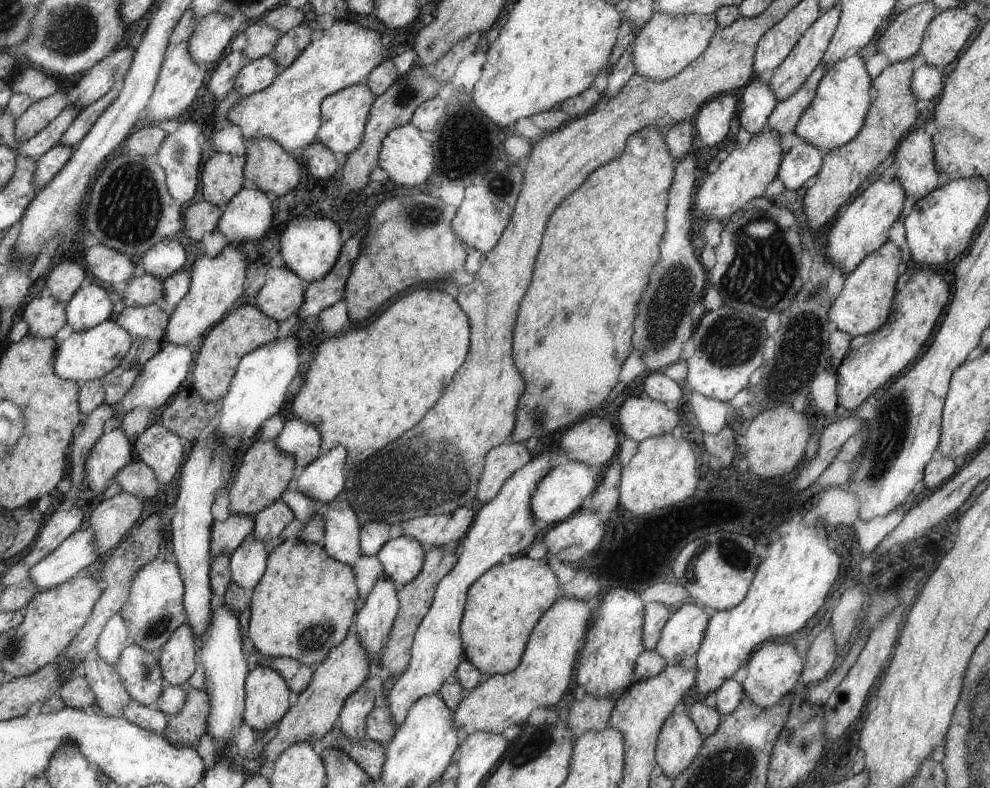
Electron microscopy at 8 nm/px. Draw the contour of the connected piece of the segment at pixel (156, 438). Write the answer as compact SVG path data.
M157 420L138 436L134 450L162 484L172 482L184 462L182 440Z

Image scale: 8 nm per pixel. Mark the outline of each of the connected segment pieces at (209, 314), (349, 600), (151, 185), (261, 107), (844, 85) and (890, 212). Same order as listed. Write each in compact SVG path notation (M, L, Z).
M227 245L217 257L202 256L195 261L191 272L191 283L186 296L176 305L169 316L164 344L188 346L196 338L204 336L224 319L230 306L246 288L246 256L239 246Z
M289 539L270 552L268 570L254 588L248 637L266 658L287 657L305 666L318 664L347 638L356 602L358 588L352 567L329 556L317 543Z
M166 126L138 127L127 139L127 154L108 161L90 188L85 212L86 232L92 232L102 245L139 259L149 248L164 238L172 238L182 228L182 208L166 190L165 169L156 158L166 136Z
M339 21L328 30L320 32L300 53L294 62L280 72L275 81L257 93L242 97L228 110L228 118L233 125L239 126L245 139L267 138L276 141L286 152L303 150L316 140L320 134L320 105L328 96L353 84L366 81L370 72L380 64L384 46L380 46L378 31L364 28L354 21Z
M856 54L829 66L818 83L814 100L798 120L795 134L826 152L849 143L865 126L872 83L868 69L864 70L864 59Z
M877 176L866 188L866 192L862 192L856 200L846 205L842 216L838 216L830 228L824 248L826 260L848 276L866 256L889 241L890 227L900 218L905 199L905 190L896 178L891 182L884 182L880 176Z

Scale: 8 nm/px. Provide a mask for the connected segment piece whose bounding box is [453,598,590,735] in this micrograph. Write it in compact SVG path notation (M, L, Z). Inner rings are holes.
M560 598L538 620L518 668L508 674L491 675L476 688L465 690L462 703L453 709L457 730L463 729L469 735L474 732L502 734L512 725L523 727L534 710L558 704L570 688L574 672L577 672L576 662L580 660L584 636L589 632L588 624L590 608L586 602Z

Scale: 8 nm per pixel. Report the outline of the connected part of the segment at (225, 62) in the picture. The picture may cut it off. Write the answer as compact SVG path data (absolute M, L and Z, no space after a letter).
M228 52L220 62L210 78L207 88L214 95L228 94L235 88L236 77L243 66L251 60L242 52Z

